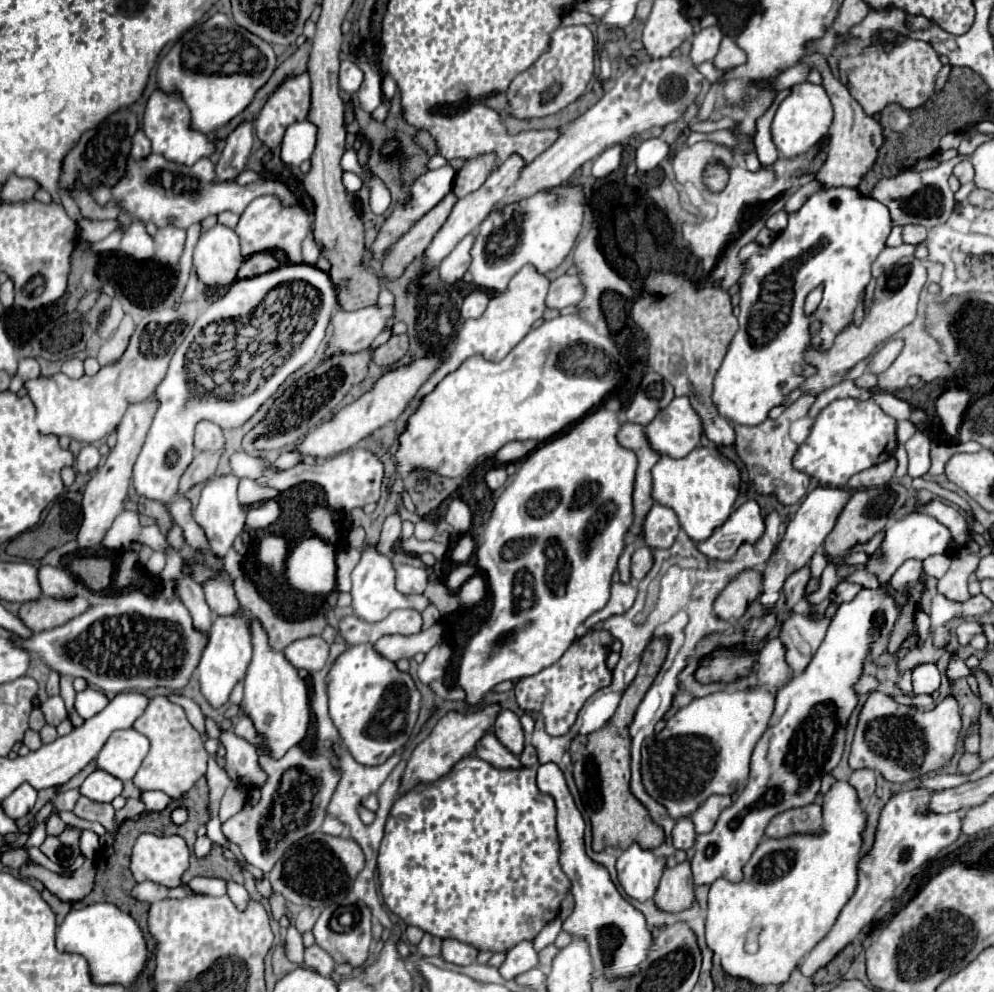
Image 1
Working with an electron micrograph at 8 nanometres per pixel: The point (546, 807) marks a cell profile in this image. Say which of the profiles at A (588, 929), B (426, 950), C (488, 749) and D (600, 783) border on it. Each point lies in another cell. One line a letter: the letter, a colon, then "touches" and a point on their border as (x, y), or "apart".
A: touches (555, 827)
B: touches (434, 935)
C: touches (495, 766)
D: apart

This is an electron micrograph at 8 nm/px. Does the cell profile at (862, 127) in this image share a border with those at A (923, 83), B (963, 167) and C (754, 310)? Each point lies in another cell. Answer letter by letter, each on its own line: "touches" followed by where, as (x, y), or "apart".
A: touches (851, 96)
B: apart
C: touches (838, 187)

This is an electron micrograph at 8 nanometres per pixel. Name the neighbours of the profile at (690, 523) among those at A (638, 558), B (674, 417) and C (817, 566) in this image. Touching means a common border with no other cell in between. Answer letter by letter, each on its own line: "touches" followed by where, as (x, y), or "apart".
A: apart
B: touches (681, 456)
C: apart

